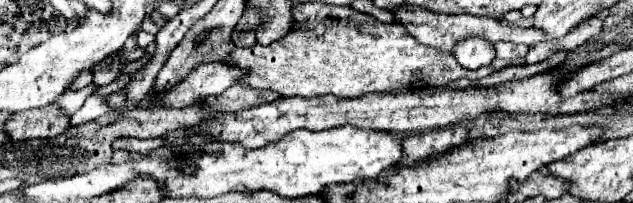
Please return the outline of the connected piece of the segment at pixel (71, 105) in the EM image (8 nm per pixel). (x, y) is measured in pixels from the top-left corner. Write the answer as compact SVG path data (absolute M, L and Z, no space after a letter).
M90 84L90 86L82 88L82 90L68 90L68 92L62 92L52 104L58 106L58 108L62 108L66 112L66 116L72 116L94 90L96 90L94 84Z

